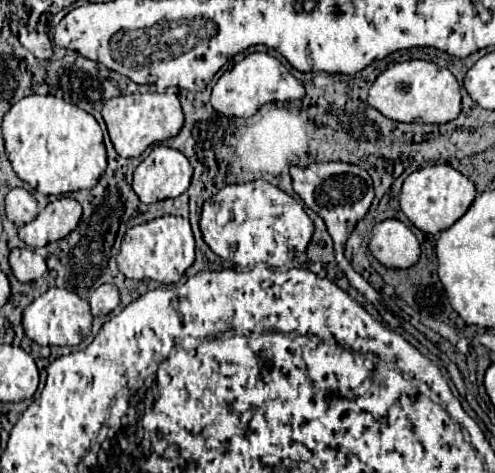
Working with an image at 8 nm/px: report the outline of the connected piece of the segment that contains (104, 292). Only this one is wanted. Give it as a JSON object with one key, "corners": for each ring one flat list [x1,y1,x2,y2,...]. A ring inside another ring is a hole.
{"corners":[[101,285,99,289,95,289,95,293,89,299,91,305,91,313,95,317,105,317,109,315,117,305,119,305,119,291,115,285]]}

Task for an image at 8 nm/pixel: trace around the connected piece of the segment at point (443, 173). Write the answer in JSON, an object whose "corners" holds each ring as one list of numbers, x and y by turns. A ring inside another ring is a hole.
{"corners":[[431,165,431,167,423,167,415,173,411,173,405,183,403,189,399,193,399,203,401,203,401,211,405,213,405,217,423,233,441,233,445,229,449,229,457,219,461,219,467,209,471,207,471,203,475,201,475,185,461,175,457,169,449,167,449,165]]}

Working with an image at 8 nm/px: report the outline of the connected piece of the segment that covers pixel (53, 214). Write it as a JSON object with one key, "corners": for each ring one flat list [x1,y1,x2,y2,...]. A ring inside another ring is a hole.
{"corners":[[73,197,53,199,31,223,27,223,19,237,29,247,45,247,51,241,67,237,81,219,81,205]]}

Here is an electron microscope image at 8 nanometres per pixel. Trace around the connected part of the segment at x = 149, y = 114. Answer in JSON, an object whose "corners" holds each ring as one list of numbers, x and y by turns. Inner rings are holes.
{"corners":[[133,93,109,99,101,111,111,143,121,157,139,157,149,145,175,137,183,127,183,111,175,93]]}

